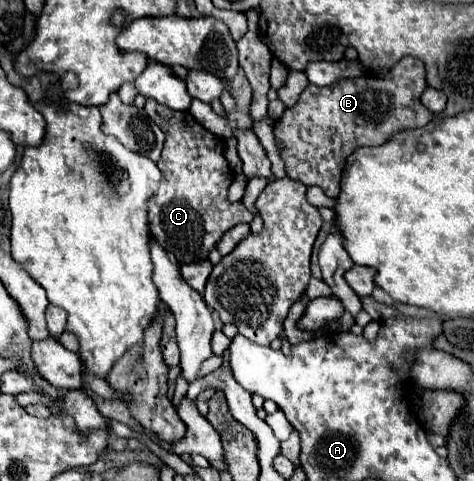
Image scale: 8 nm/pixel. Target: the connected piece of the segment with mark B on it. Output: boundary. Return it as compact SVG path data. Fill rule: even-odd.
M403 57L385 77L377 75L361 75L357 79L341 79L339 83L333 83L331 87L317 87L313 83L307 85L307 89L301 93L295 107L285 109L283 117L275 123L275 137L283 141L281 159L285 163L287 177L299 183L305 183L307 187L317 185L325 191L327 197L339 195L339 183L341 173L345 167L347 157L361 145L383 145L393 133L411 129L411 127L423 127L433 119L433 113L423 107L421 111L421 91L427 89L425 81L425 67L421 71L421 61L415 57Z

